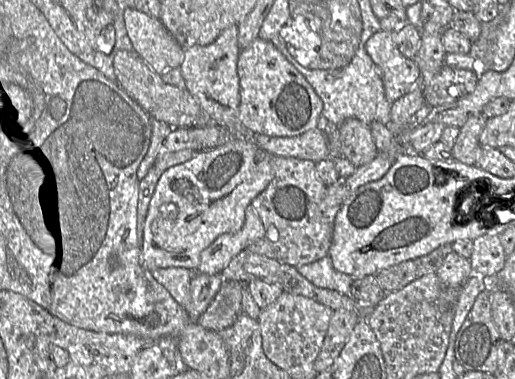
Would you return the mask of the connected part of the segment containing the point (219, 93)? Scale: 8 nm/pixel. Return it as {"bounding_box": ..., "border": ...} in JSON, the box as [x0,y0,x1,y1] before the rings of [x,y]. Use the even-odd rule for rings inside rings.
{"bounding_box":[179,24,253,141],"border":[[[238,24],[227,27],[211,44],[185,49],[179,67],[183,87],[196,99],[212,119],[213,124],[224,127],[232,135],[253,141],[251,133],[239,121],[240,81],[237,63],[241,49],[238,45]]]}

